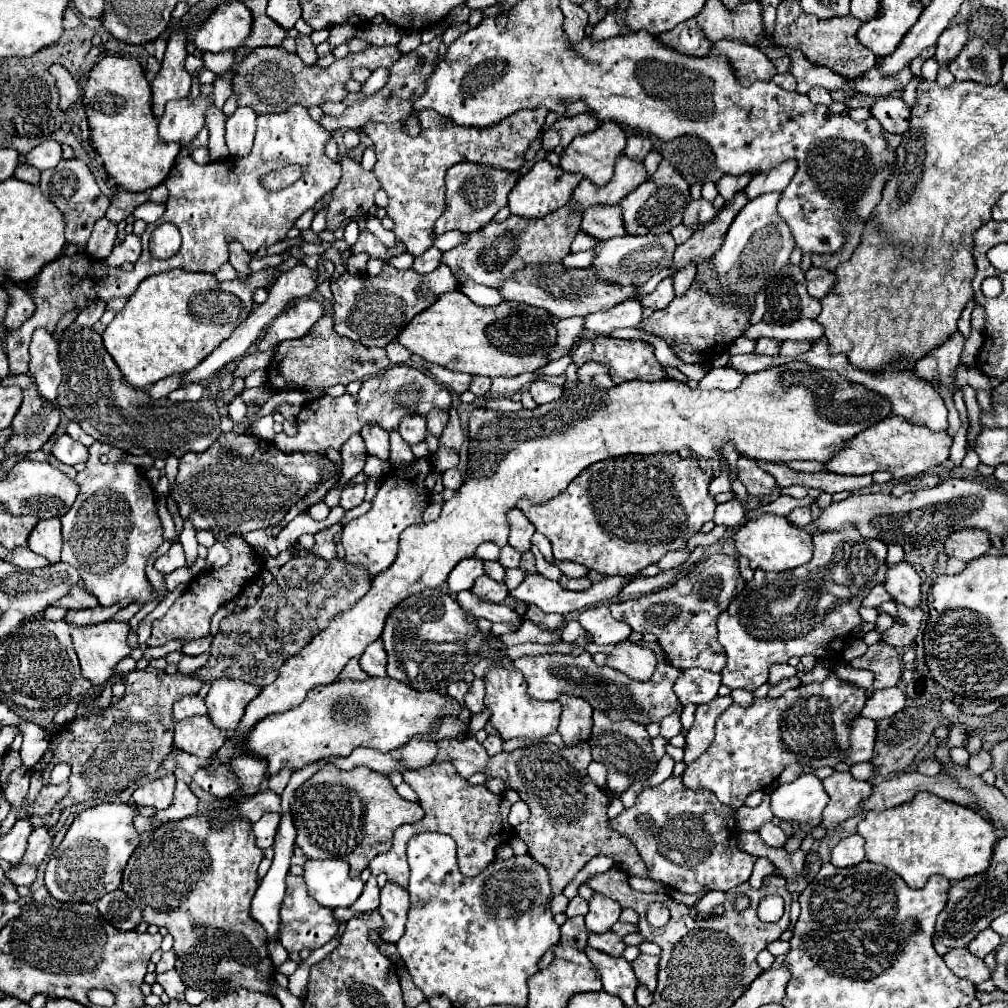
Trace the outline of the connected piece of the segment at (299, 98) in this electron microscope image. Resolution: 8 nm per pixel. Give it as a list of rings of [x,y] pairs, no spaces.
[[[369,45],[361,53],[347,55],[343,59],[335,59],[329,67],[305,65],[295,53],[287,53],[281,47],[259,47],[243,57],[235,67],[235,95],[239,95],[239,105],[253,107],[259,115],[261,113],[277,113],[289,109],[291,105],[321,105],[325,101],[341,101],[347,91],[343,83],[351,79],[353,67],[367,67],[370,71],[377,68],[389,68],[393,61],[401,59],[401,51],[397,47],[377,47]]]

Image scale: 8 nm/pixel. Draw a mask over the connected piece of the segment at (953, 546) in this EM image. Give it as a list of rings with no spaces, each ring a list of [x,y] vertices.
[[[961,529],[945,539],[945,553],[965,563],[985,555],[991,547],[989,533],[981,529]]]

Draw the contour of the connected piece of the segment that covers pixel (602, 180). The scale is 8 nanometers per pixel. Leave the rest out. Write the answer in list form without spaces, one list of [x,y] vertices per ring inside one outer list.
[[[603,121],[593,133],[575,137],[571,141],[571,145],[563,149],[559,167],[567,173],[581,173],[581,175],[589,177],[595,185],[603,187],[613,177],[613,165],[615,165],[617,157],[625,151],[625,141],[627,141],[627,135],[621,125],[617,125],[615,121]]]

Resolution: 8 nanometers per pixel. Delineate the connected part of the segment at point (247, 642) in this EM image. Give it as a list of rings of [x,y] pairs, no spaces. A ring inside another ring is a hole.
[[[293,557],[279,569],[277,577],[263,587],[261,597],[257,597],[253,605],[221,619],[219,631],[211,643],[211,659],[205,667],[197,669],[197,675],[203,681],[215,681],[221,677],[243,679],[255,687],[273,683],[279,675],[279,667],[293,657],[293,653],[299,653],[311,641],[311,637],[329,623],[329,617],[335,617],[335,613],[355,605],[370,587],[371,575],[367,569],[361,569],[361,565],[349,565],[349,561],[337,557],[329,561],[321,557]]]

